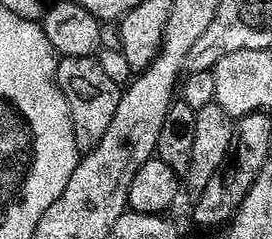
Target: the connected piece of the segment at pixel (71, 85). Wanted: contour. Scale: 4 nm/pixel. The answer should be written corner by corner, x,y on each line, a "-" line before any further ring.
60,56
56,61
56,85
66,98
66,106
70,106
70,122
74,126
74,142
80,153
94,150
114,118
114,110
118,110
118,102
122,91
121,85
113,82
103,71
99,59
91,56

